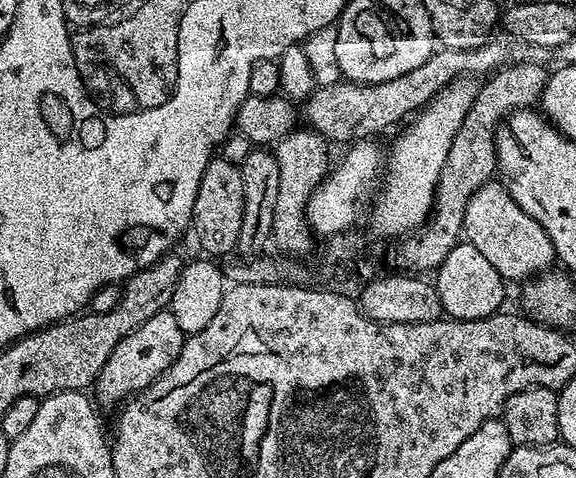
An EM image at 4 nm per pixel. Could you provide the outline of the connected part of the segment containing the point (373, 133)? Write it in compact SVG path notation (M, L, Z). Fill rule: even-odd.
M496 42L475 46L471 50L455 50L441 46L434 50L431 58L427 58L427 62L423 62L423 66L415 66L415 70L407 70L407 74L399 74L399 78L391 78L391 82L378 84L338 82L325 87L314 87L309 99L303 104L304 123L330 142L336 140L356 142L377 138L380 132L387 131L392 124L400 125L406 118L420 112L455 78L484 77L496 72L506 63L506 60L504 46Z

